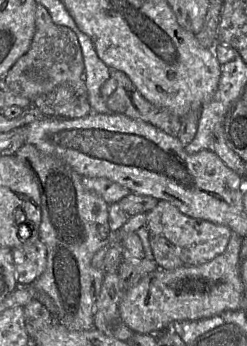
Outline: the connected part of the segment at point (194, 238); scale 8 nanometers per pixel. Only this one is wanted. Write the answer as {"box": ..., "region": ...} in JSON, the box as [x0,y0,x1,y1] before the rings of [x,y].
{"box":[146,200,231,265],"region":[[[165,200],[146,213],[146,226],[152,235],[168,239],[179,251],[185,265],[201,265],[222,254],[231,239],[229,227],[183,214],[176,206]]]}

